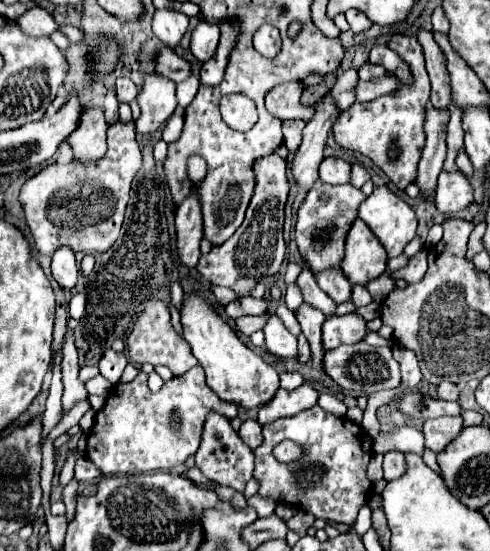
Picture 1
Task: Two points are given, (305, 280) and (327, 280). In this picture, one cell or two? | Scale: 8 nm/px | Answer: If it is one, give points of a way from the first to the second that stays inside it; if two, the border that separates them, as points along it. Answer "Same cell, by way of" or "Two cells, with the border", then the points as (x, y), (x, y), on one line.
Two cells, with the border (314, 274), (318, 287), (337, 304)

